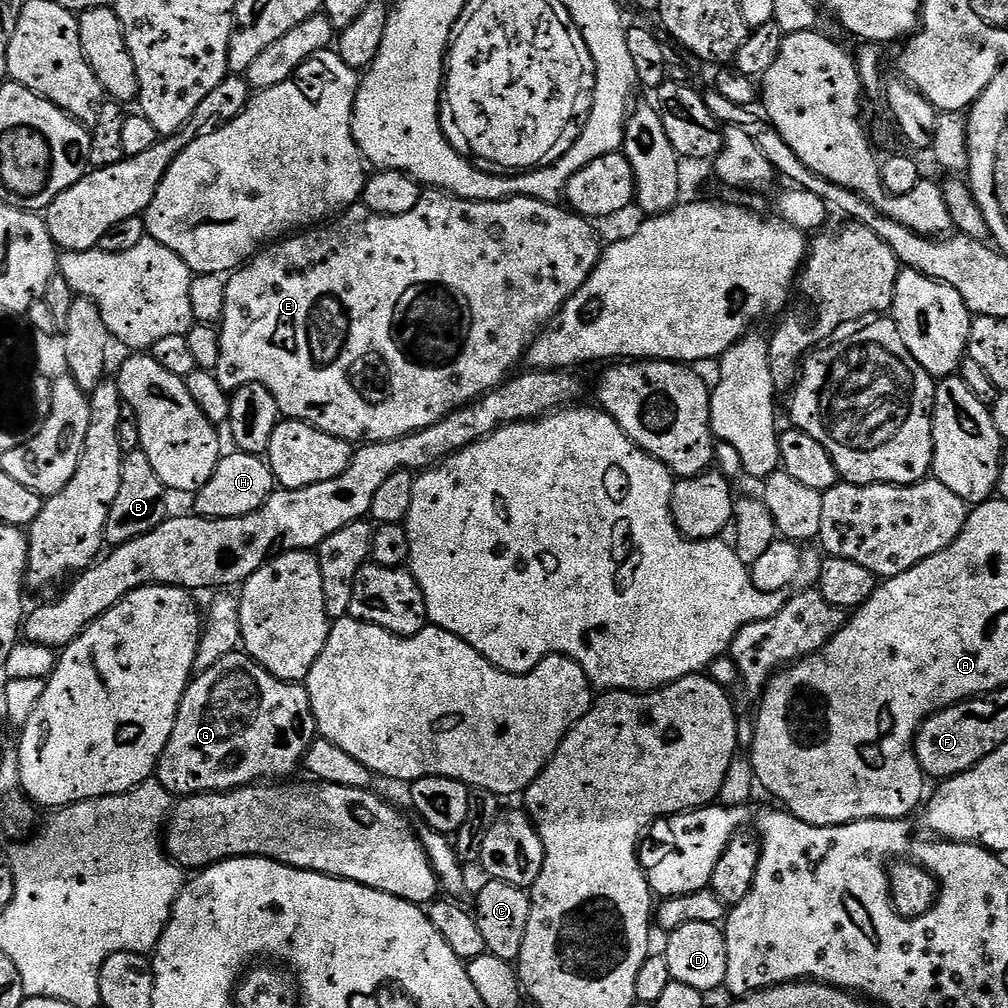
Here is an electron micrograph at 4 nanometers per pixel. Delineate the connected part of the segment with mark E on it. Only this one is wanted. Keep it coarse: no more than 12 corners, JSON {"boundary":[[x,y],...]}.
{"boundary":[[357,202],[227,277],[218,382],[360,444],[513,375],[602,244]]}

